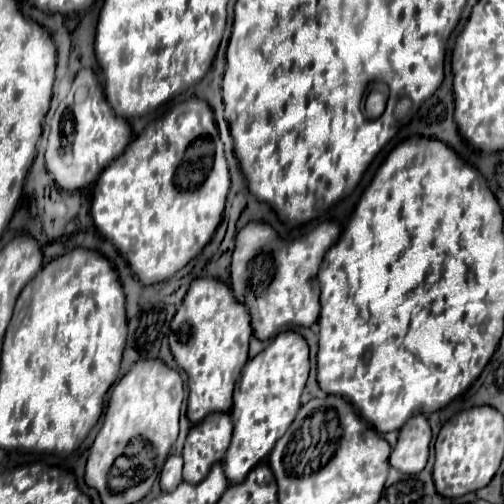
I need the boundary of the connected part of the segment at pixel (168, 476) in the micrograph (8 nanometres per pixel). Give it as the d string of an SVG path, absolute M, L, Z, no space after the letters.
M169 456L163 470L161 470L161 490L163 492L173 492L177 484L181 484L181 468L183 468L183 458L181 456Z

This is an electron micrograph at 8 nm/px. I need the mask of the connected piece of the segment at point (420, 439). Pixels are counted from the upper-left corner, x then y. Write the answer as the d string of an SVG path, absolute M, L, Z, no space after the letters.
M417 414L407 420L399 430L397 446L391 452L389 464L403 474L417 474L425 468L429 458L431 428L423 414Z

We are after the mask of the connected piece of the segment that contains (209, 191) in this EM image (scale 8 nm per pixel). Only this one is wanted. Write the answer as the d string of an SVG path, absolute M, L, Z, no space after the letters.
M199 98L177 104L161 122L147 126L99 176L91 204L97 230L125 256L133 274L145 286L169 280L195 258L215 234L229 192L229 168L213 110Z

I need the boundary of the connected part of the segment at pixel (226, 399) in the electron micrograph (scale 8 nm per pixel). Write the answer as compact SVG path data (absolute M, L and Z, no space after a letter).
M195 278L183 298L169 334L169 348L175 362L189 374L187 416L193 424L211 412L229 412L233 388L247 362L249 338L253 334L245 304L237 302L231 288L217 278Z

